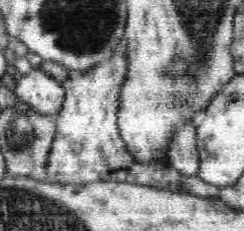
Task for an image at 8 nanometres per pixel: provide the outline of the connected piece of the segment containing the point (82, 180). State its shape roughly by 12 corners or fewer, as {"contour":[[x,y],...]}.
{"contour":[[126,36],[62,81],[49,183],[185,194],[168,161],[120,136]]}

